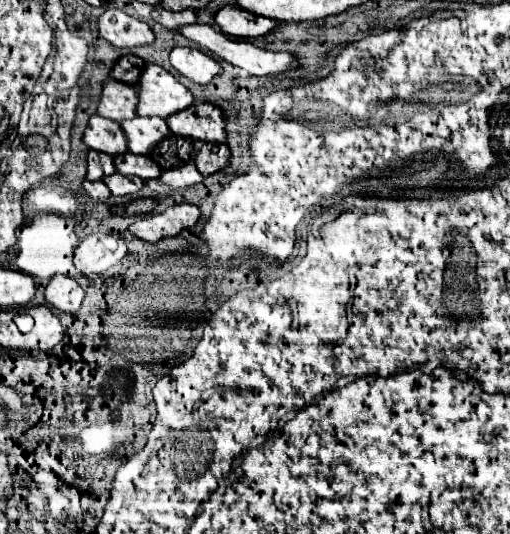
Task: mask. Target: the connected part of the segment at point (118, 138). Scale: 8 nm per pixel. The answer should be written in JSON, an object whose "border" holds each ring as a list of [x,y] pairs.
{"border":[[[93,115],[89,121],[89,127],[85,129],[83,141],[95,149],[109,155],[127,153],[129,147],[125,145],[125,133],[121,133],[121,125],[109,119],[103,119],[99,115]]]}

